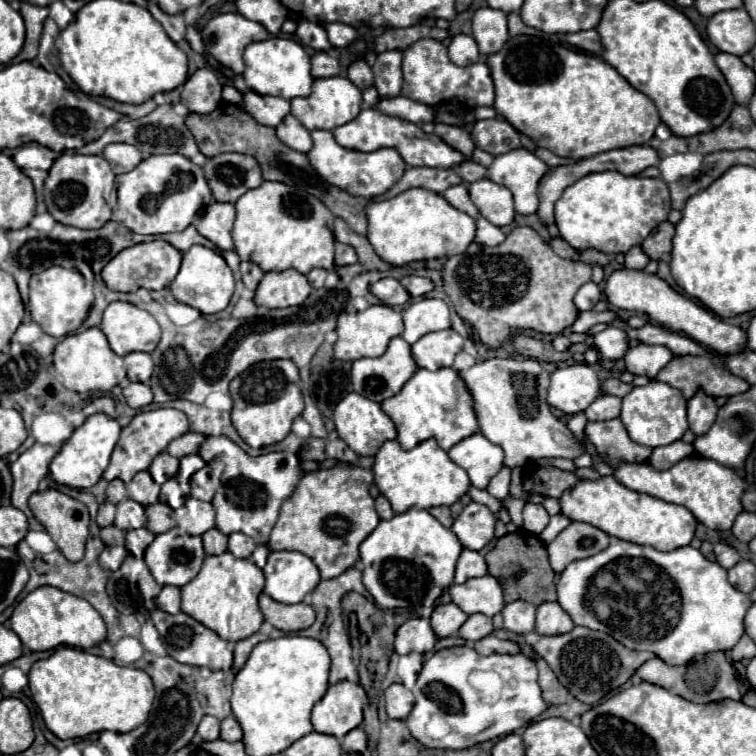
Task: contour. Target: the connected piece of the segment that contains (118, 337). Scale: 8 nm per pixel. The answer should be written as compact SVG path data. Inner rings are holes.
M111 302L103 312L101 330L115 354L153 352L159 344L161 330L157 320L143 308L129 302Z

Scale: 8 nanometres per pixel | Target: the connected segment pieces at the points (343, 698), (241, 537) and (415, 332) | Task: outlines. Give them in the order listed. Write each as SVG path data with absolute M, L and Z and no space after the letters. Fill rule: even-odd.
M337 682L329 686L327 694L313 708L313 728L321 734L343 738L349 730L363 722L365 698L361 686L353 682Z
M235 532L235 534L229 536L229 552L231 552L235 558L249 558L249 556L253 554L255 546L257 546L257 544L255 544L249 536L245 536L245 534L241 534L241 532Z
M421 298L415 300L403 310L403 338L413 344L421 336L437 330L447 330L451 326L449 322L449 308L443 300L437 298Z

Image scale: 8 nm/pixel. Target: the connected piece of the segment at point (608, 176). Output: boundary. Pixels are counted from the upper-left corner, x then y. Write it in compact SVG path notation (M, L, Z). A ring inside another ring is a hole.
M597 172L579 178L571 184L555 204L555 222L561 238L569 242L575 250L595 248L605 254L625 254L633 246L639 246L661 222L667 220L671 210L671 194L661 178L637 178L623 176L621 172Z

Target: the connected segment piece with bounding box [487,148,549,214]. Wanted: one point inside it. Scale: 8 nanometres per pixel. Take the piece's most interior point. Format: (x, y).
(520, 171)

